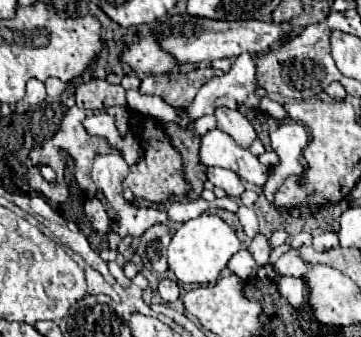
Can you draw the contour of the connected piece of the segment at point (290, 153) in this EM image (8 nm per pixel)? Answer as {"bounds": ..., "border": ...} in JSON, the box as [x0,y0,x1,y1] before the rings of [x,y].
{"bounds":[264,121,310,207],"border":[[[284,121],[276,131],[270,133],[272,139],[272,149],[278,153],[280,163],[274,167],[268,175],[268,181],[264,185],[264,195],[272,207],[274,205],[274,195],[278,187],[288,179],[288,177],[300,177],[304,173],[304,165],[300,163],[302,159],[302,149],[310,141],[310,133],[306,131],[304,125],[294,123],[294,121]]]}

